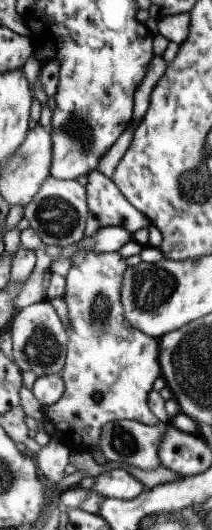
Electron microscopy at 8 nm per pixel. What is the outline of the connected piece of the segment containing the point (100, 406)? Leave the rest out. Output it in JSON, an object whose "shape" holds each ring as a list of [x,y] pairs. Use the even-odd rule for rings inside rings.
{"shape":[[[76,251],[64,277],[64,293],[60,298],[67,309],[68,342],[65,363],[59,372],[64,389],[54,404],[43,407],[43,414],[44,419],[55,427],[56,437],[65,444],[67,440],[80,440],[87,450],[91,447],[99,449],[99,432],[107,422],[135,420],[147,425],[156,425],[159,422],[146,405],[146,395],[152,391],[152,383],[161,377],[157,338],[136,330],[124,319],[120,288],[126,268],[124,258],[116,252]],[[96,392],[100,394],[98,401],[94,401]]]}

